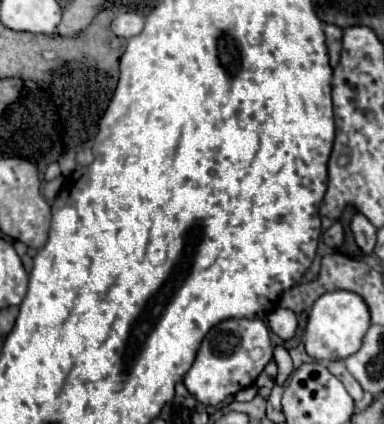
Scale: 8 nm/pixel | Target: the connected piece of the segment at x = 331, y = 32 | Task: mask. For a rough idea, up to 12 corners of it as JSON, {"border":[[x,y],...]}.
{"border":[[325,25],[329,65],[335,67],[341,55],[341,27]]}

